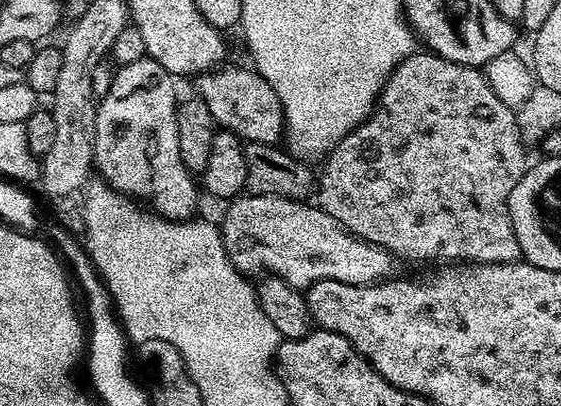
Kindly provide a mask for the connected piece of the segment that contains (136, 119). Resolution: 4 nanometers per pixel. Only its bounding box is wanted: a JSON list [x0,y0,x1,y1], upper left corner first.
[94,58,200,222]

